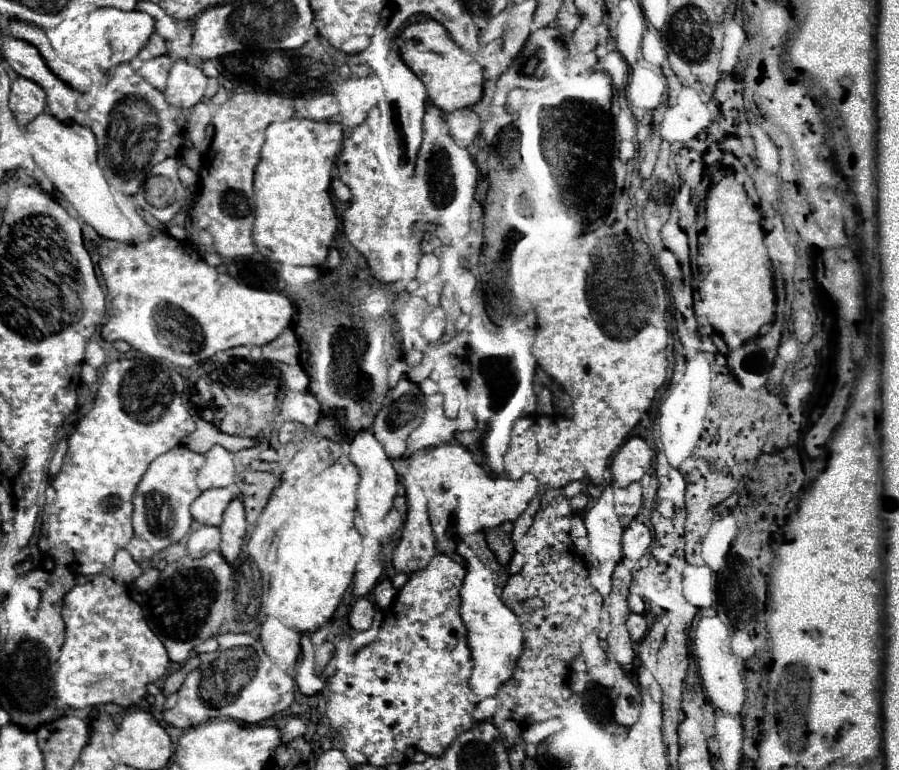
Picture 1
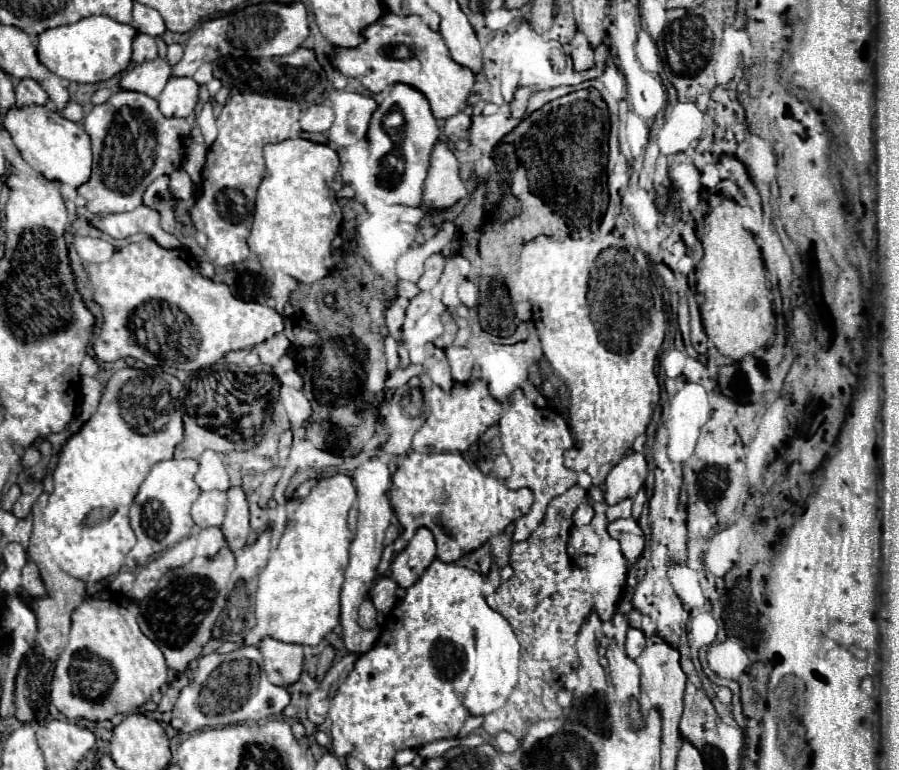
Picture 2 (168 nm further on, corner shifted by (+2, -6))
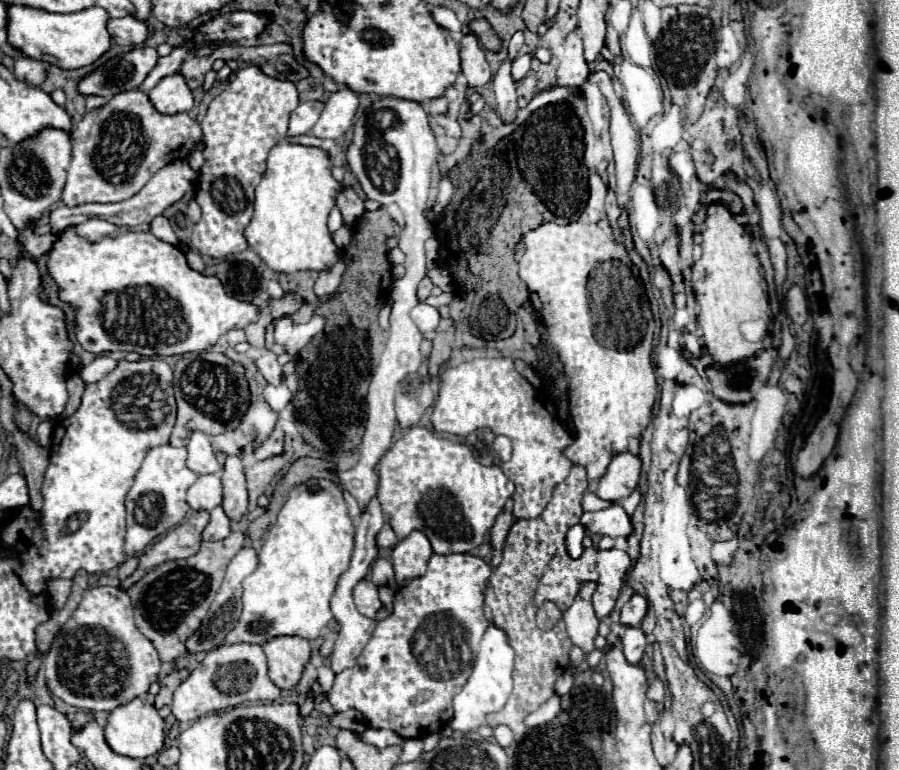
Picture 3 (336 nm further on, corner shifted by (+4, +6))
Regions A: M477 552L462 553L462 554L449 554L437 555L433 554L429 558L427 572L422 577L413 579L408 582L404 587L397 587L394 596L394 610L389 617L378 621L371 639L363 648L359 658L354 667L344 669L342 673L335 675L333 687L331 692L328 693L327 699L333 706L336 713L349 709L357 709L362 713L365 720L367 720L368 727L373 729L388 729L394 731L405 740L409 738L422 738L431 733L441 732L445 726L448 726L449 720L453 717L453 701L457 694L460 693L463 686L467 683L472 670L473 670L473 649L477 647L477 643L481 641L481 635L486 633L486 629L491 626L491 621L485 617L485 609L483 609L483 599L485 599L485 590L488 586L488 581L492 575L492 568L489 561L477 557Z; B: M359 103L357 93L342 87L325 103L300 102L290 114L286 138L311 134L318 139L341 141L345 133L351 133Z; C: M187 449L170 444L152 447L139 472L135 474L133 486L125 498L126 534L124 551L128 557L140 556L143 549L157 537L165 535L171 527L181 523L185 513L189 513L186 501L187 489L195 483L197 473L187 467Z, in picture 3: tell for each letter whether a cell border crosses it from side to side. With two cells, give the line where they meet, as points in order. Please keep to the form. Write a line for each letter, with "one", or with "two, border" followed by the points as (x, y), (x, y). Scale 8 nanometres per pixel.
A: one
B: two, border (324, 103), (318, 119), (310, 129), (310, 133)
C: one

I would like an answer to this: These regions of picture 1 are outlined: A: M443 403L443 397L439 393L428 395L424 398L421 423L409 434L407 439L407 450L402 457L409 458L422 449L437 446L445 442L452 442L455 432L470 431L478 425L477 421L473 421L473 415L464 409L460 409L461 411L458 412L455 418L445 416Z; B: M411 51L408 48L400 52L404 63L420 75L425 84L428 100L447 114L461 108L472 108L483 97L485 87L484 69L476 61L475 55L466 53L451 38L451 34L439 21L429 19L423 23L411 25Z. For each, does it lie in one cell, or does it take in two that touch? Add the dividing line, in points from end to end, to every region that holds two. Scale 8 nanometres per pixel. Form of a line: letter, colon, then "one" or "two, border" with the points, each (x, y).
A: one
B: one

